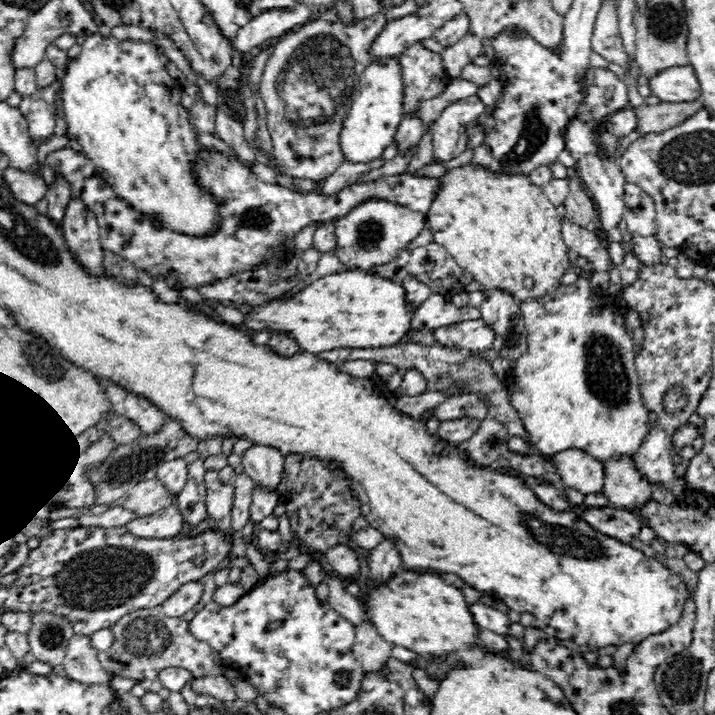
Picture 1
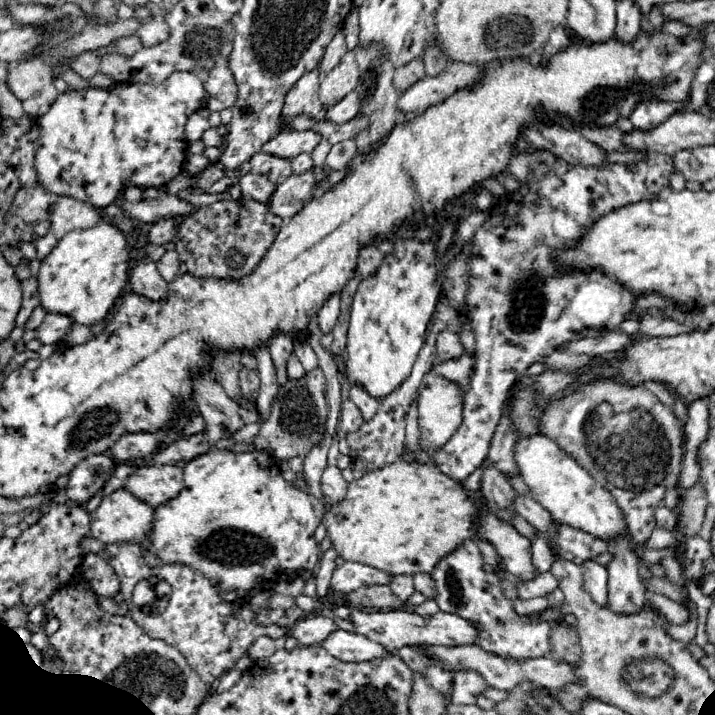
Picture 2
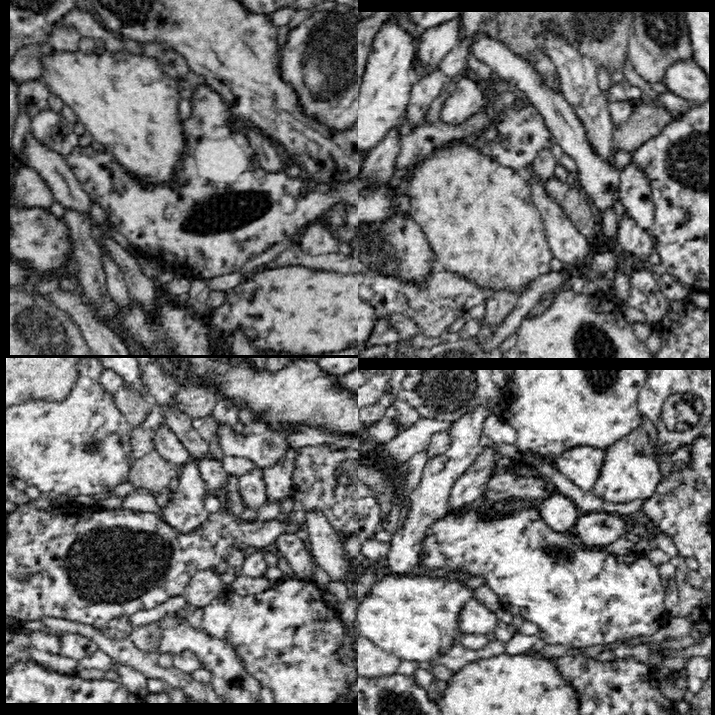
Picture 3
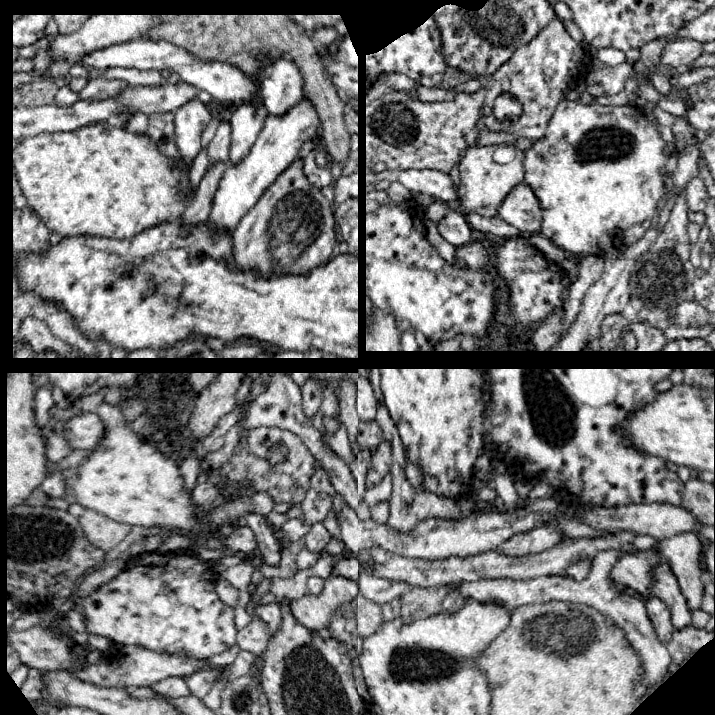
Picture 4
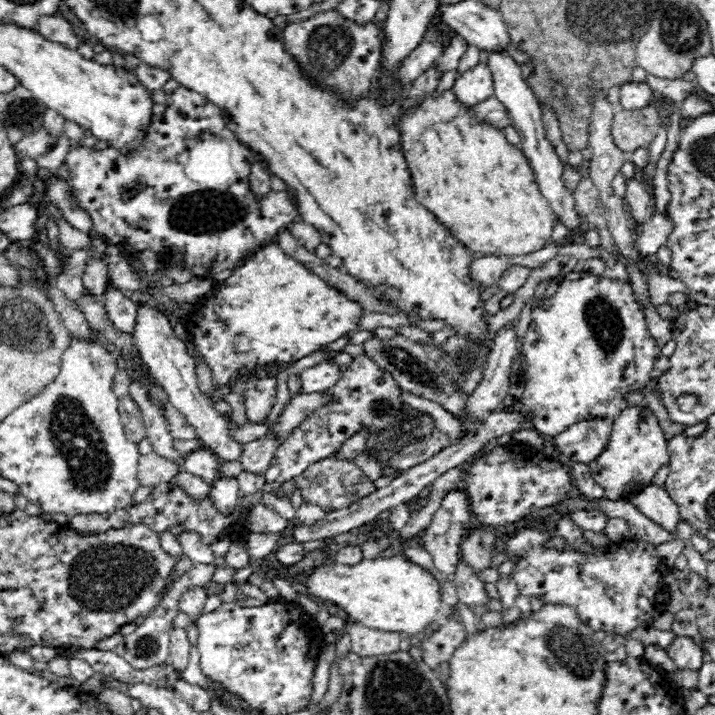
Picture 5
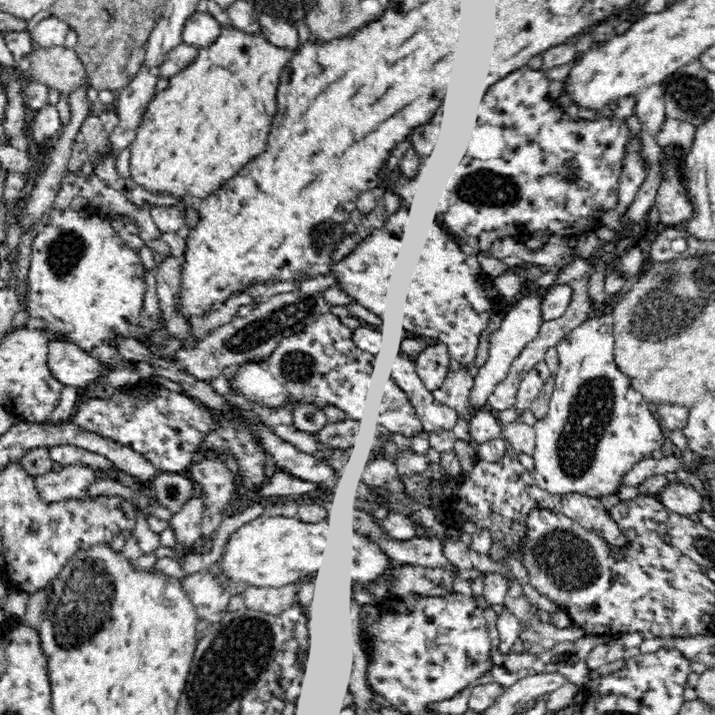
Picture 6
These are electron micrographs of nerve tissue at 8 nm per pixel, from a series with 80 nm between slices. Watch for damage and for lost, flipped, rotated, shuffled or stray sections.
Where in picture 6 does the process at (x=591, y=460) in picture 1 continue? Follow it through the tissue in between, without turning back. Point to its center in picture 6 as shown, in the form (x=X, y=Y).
(x=73, y=367)

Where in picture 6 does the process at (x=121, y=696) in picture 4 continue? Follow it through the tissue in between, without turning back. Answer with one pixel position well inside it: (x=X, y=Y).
(x=515, y=696)

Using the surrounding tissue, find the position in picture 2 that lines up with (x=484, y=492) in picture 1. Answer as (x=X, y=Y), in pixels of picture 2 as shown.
(x=176, y=391)

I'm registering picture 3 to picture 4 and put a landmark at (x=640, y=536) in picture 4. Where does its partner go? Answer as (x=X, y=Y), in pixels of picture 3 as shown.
(x=65, y=214)

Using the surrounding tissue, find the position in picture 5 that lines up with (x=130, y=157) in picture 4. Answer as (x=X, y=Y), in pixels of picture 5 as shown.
(x=481, y=154)

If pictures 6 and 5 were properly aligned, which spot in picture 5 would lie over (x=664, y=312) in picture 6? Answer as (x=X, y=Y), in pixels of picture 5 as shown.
(x=16, y=318)

